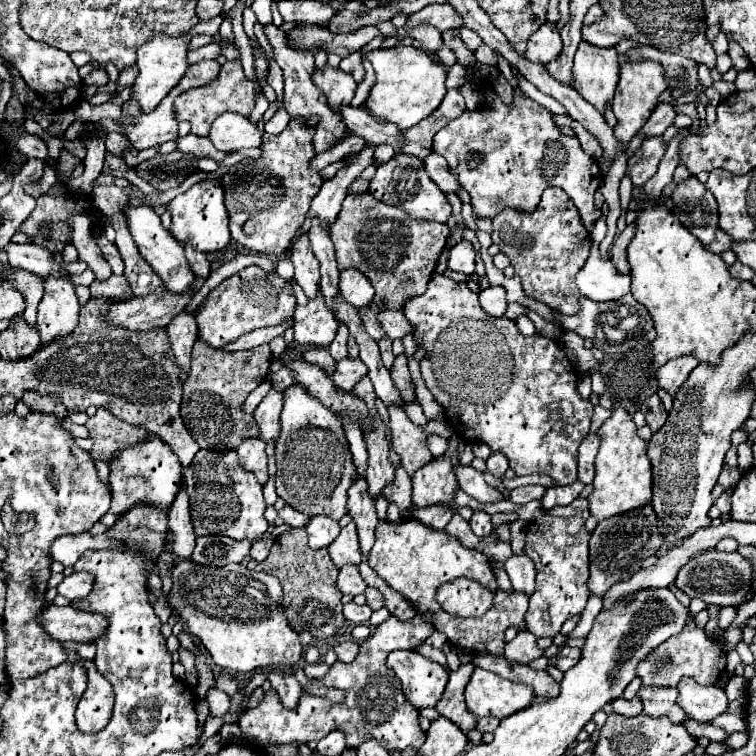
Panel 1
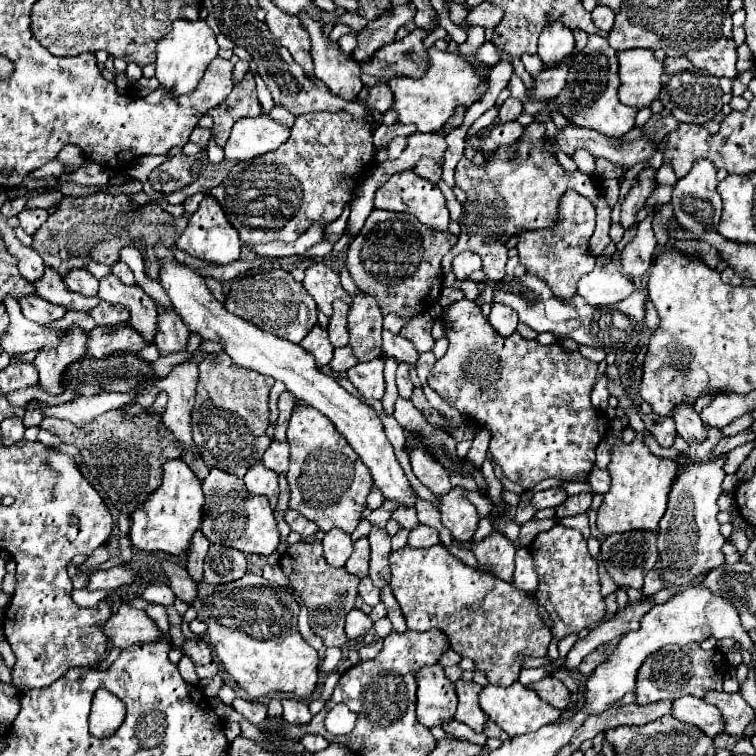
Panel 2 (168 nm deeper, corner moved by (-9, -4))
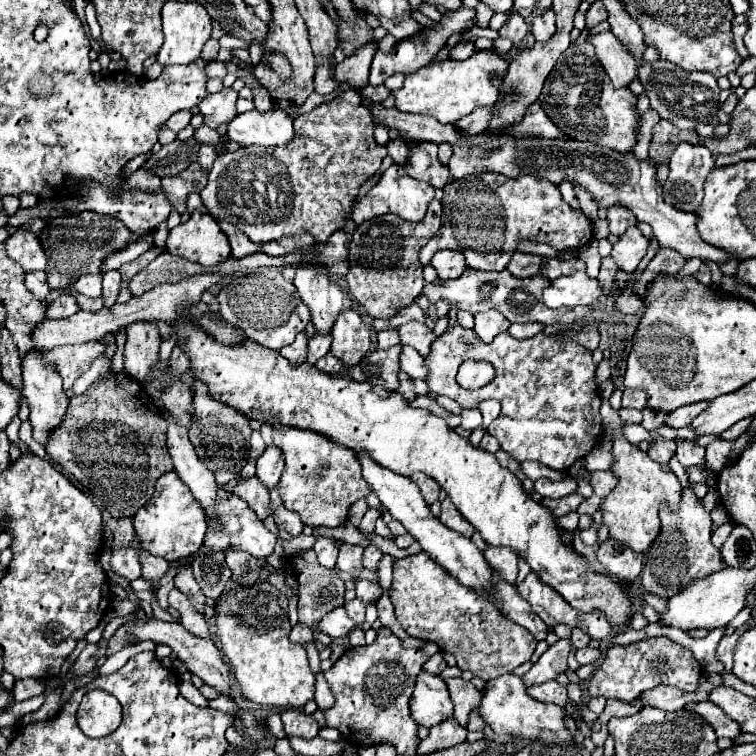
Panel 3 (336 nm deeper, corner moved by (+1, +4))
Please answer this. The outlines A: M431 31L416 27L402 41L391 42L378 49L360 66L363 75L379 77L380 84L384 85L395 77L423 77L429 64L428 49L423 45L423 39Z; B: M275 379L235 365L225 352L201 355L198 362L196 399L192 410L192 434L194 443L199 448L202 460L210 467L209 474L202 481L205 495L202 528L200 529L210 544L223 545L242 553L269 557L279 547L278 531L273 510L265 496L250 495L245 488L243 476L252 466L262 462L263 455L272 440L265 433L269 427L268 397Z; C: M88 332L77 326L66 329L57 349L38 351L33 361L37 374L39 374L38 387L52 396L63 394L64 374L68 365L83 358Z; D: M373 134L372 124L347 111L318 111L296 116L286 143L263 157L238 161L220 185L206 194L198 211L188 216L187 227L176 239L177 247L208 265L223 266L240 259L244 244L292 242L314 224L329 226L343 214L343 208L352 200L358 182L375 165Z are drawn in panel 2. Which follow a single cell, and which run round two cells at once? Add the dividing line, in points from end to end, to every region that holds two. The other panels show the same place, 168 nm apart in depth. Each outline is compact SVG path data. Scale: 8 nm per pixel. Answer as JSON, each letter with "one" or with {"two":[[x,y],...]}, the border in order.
{"A":"one","B":{"two":[[210,468],[221,468],[241,478]]},"C":"one","D":{"two":[[209,193],[222,209],[228,222],[237,231],[238,237],[243,244]]}}

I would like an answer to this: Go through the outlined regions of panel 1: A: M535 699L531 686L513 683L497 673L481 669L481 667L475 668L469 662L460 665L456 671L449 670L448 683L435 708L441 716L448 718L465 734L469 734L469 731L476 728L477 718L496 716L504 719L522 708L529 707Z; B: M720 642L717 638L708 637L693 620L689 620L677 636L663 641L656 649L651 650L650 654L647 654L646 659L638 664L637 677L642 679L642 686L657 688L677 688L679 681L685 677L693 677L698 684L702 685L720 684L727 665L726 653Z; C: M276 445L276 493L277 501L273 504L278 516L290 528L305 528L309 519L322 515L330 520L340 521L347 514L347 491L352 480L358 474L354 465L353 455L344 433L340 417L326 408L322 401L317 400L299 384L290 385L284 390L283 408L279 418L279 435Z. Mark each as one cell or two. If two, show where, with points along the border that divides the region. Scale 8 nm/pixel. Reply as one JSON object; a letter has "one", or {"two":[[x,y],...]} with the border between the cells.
{"A":{"two":[[474,667],[464,687],[463,697],[467,709],[476,718]]},"B":"one","C":{"two":[[279,498],[281,497],[291,507],[310,517]]}}

